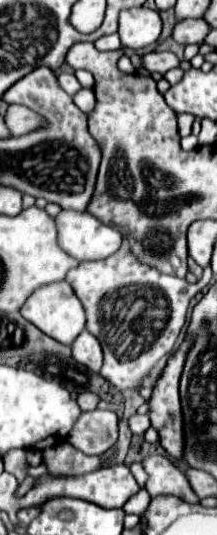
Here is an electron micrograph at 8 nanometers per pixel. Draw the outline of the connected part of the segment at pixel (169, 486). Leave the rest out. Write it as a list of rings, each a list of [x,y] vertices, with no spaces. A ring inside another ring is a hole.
[[[150,455],[142,461],[142,465],[148,473],[146,491],[150,493],[150,497],[174,495],[188,503],[198,503],[198,497],[194,495],[186,475],[172,461],[162,455]]]

